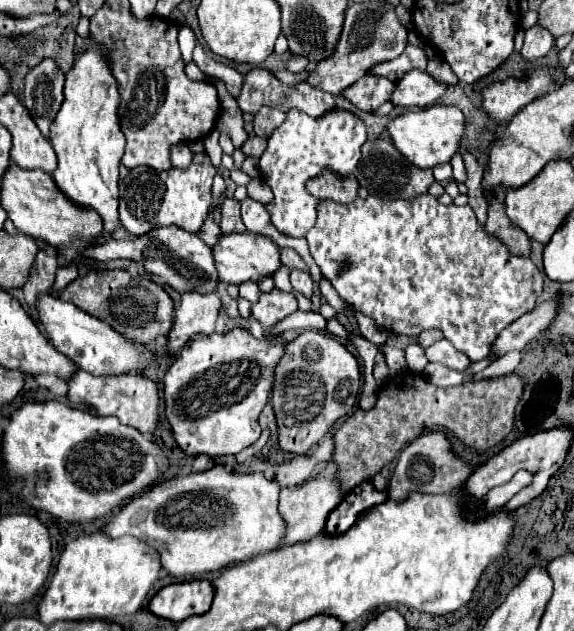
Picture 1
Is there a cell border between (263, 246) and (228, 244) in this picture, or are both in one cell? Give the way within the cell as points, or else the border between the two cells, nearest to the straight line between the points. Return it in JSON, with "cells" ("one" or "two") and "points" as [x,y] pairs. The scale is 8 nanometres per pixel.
{"cells":"one","points":[[246,247]]}

